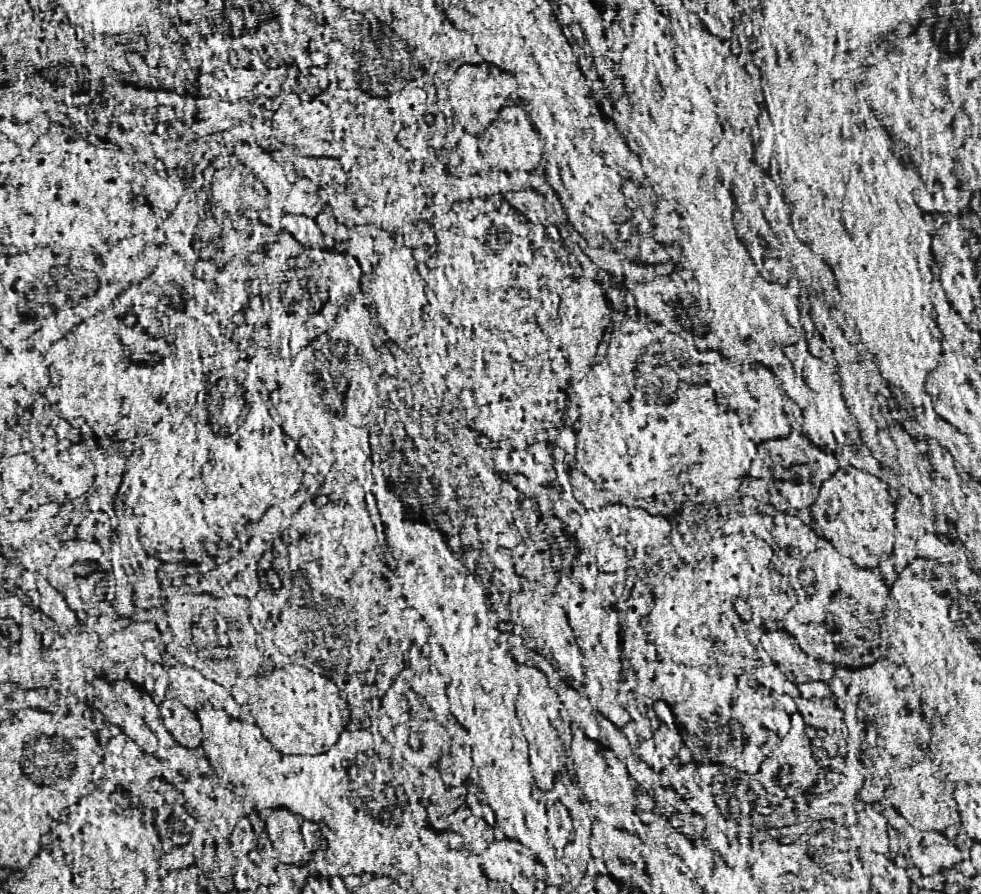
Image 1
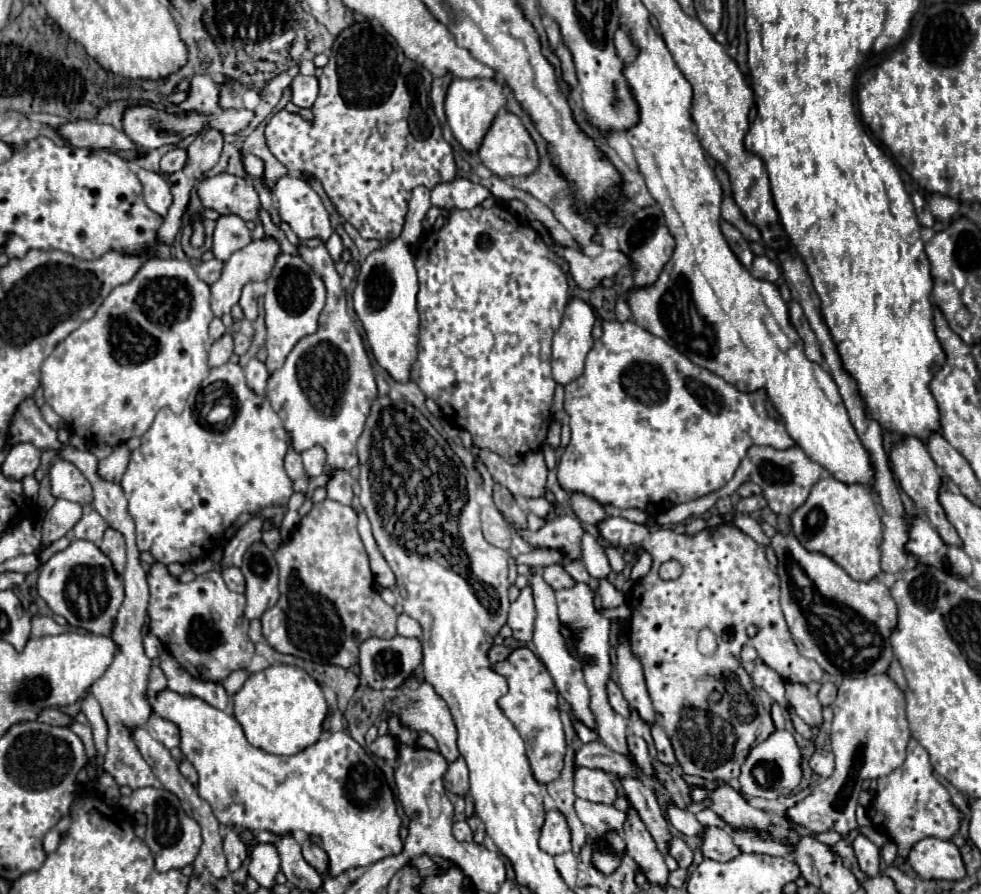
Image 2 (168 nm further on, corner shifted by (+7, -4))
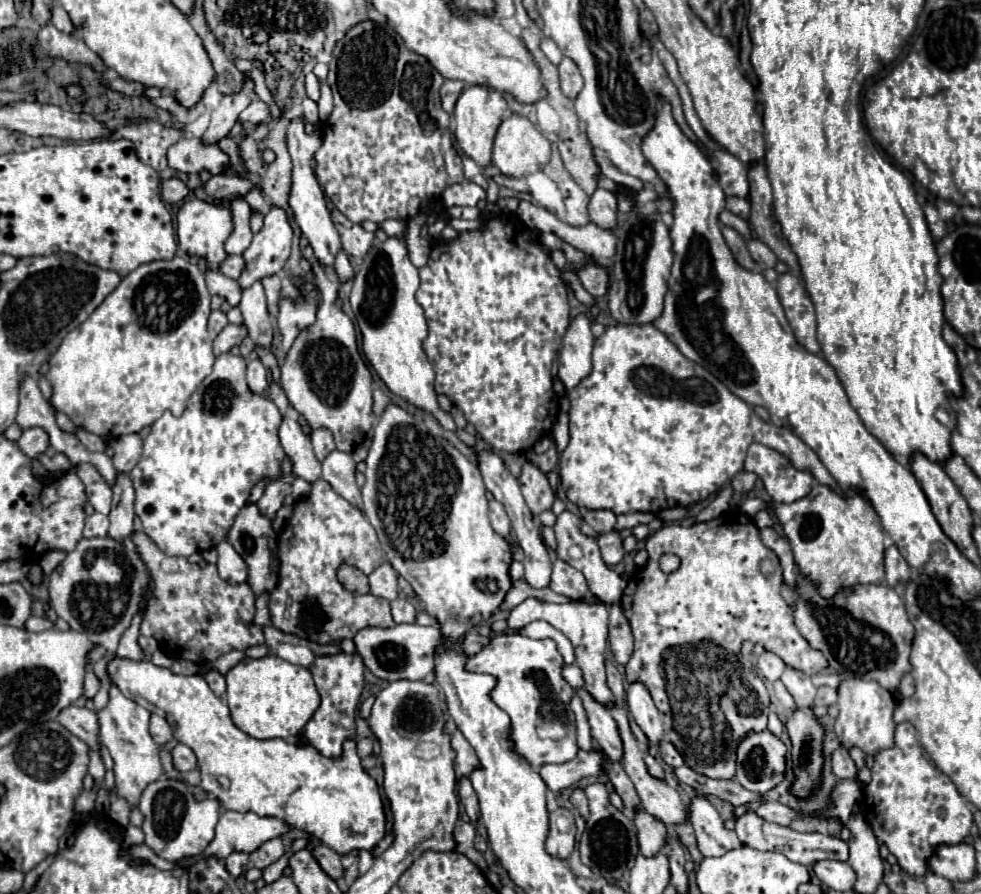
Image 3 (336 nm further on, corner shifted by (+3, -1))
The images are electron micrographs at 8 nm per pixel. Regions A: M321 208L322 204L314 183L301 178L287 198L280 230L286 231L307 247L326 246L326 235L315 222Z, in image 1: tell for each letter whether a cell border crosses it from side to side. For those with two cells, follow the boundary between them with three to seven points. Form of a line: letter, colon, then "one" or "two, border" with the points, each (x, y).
A: two, border (286, 212), (301, 214), (314, 220)

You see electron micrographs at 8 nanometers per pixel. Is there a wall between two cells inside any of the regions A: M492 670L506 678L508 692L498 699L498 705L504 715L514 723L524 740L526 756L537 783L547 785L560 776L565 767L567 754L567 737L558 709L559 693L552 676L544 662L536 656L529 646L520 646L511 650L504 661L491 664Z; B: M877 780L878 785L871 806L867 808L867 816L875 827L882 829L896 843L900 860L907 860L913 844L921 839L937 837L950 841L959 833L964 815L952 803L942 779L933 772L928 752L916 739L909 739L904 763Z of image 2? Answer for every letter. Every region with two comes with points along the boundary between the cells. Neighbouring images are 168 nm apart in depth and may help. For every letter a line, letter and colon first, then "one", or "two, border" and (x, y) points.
A: one
B: one

